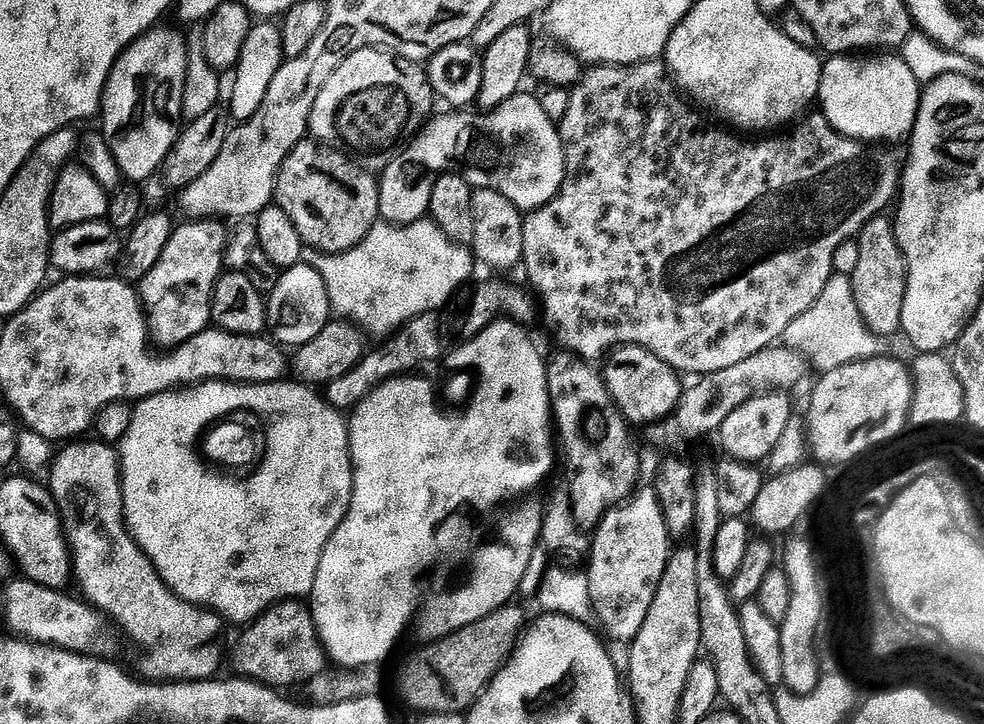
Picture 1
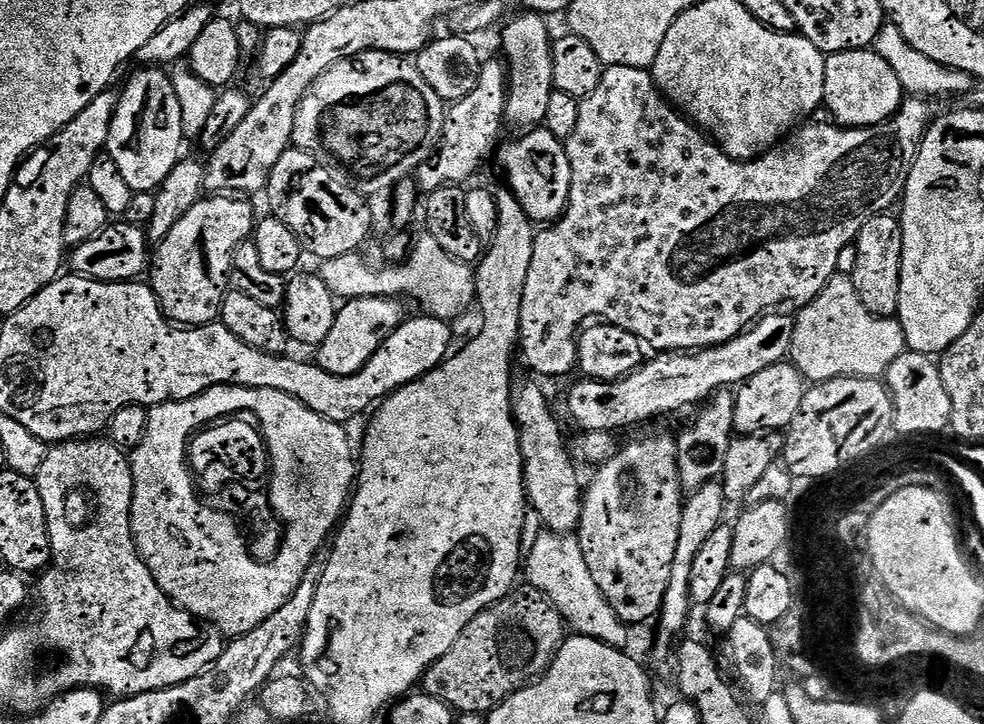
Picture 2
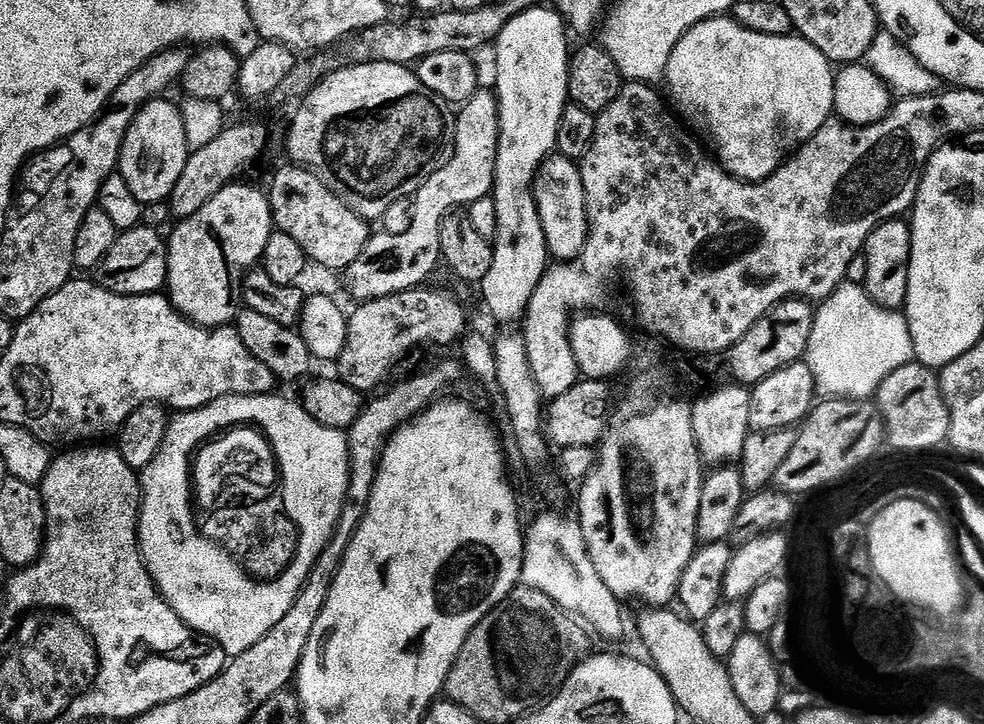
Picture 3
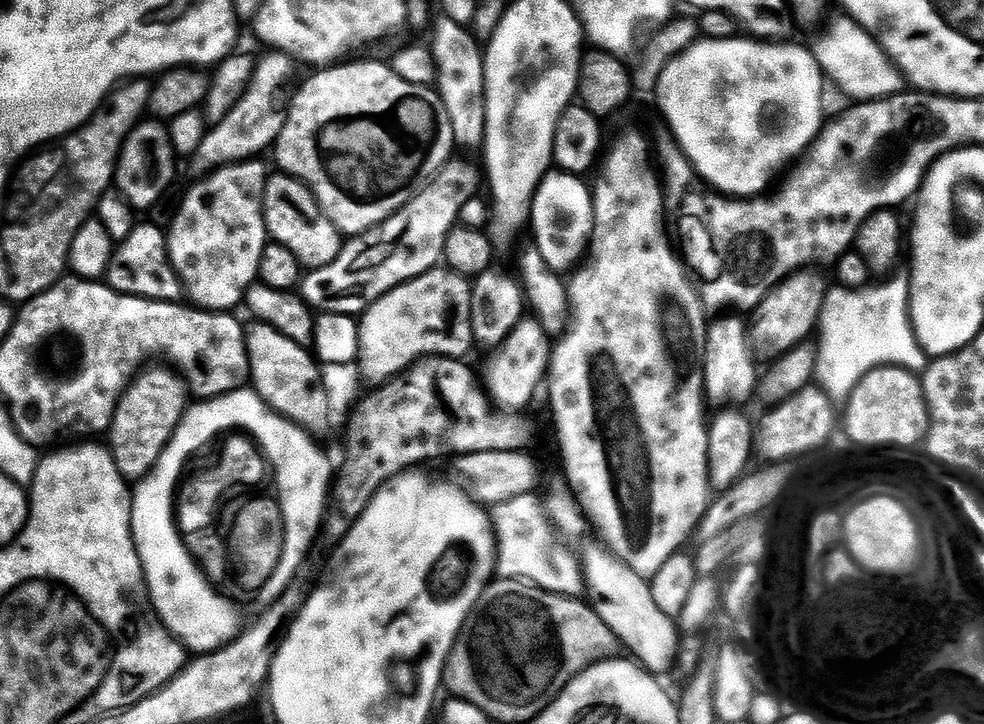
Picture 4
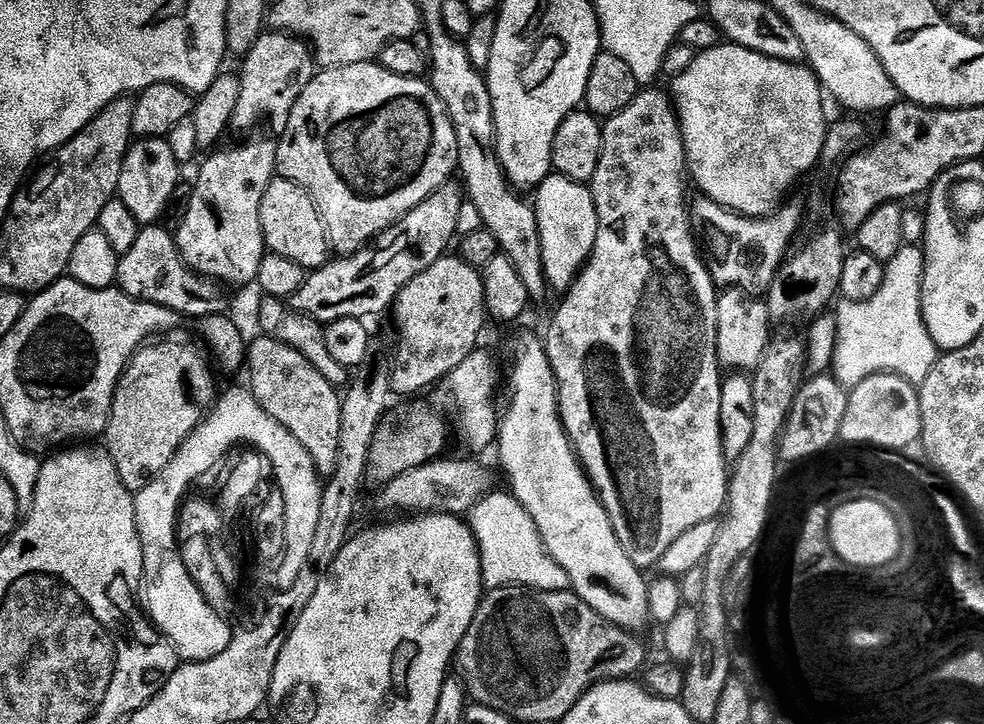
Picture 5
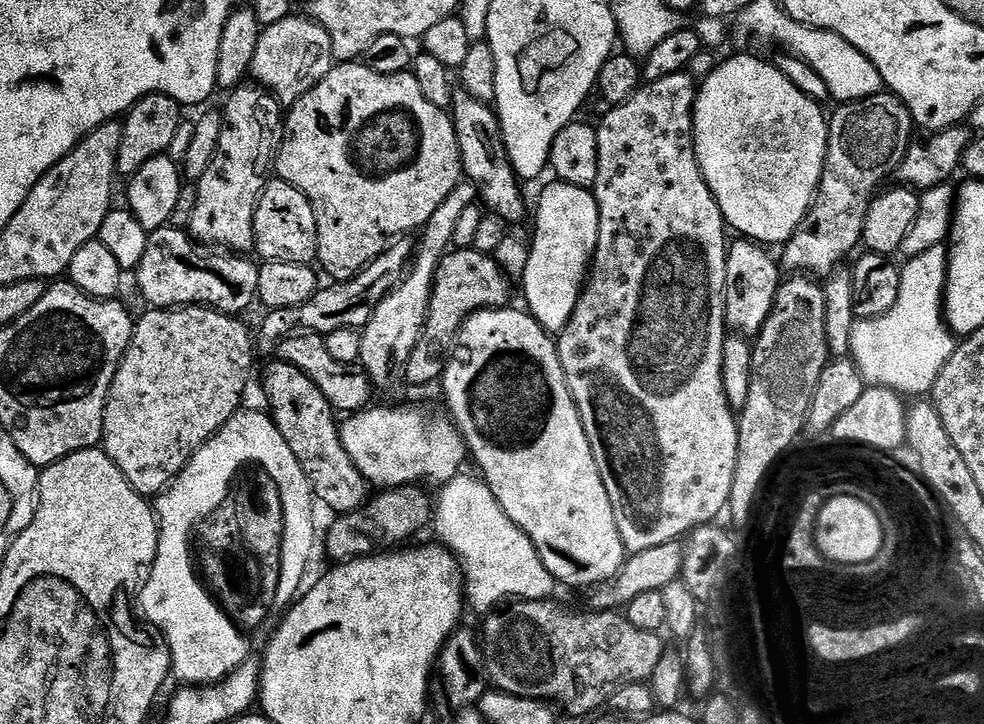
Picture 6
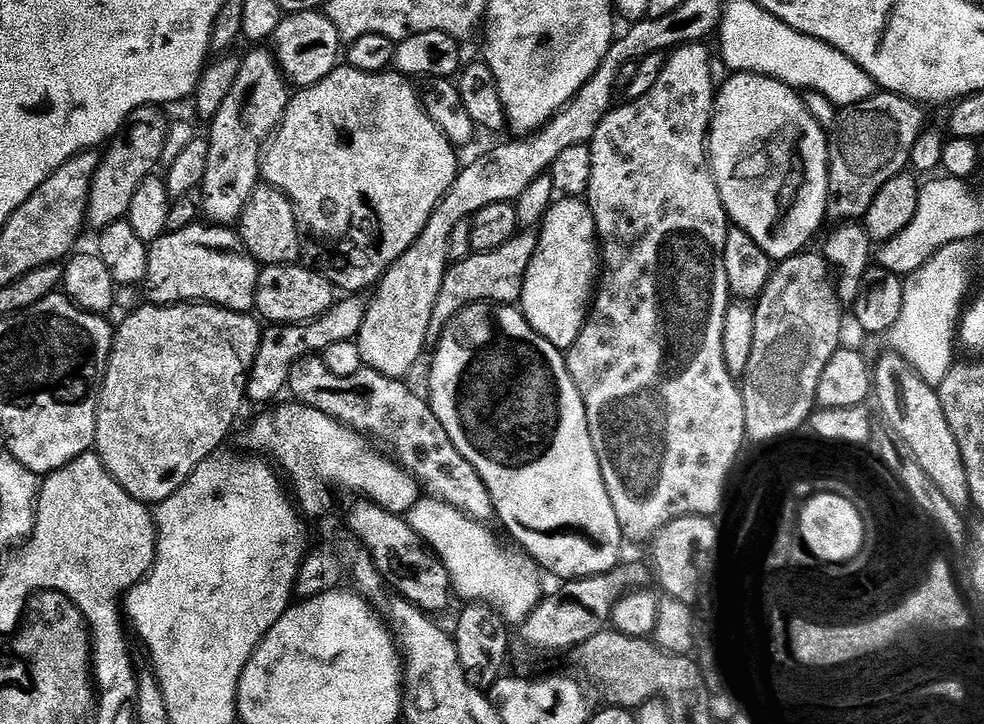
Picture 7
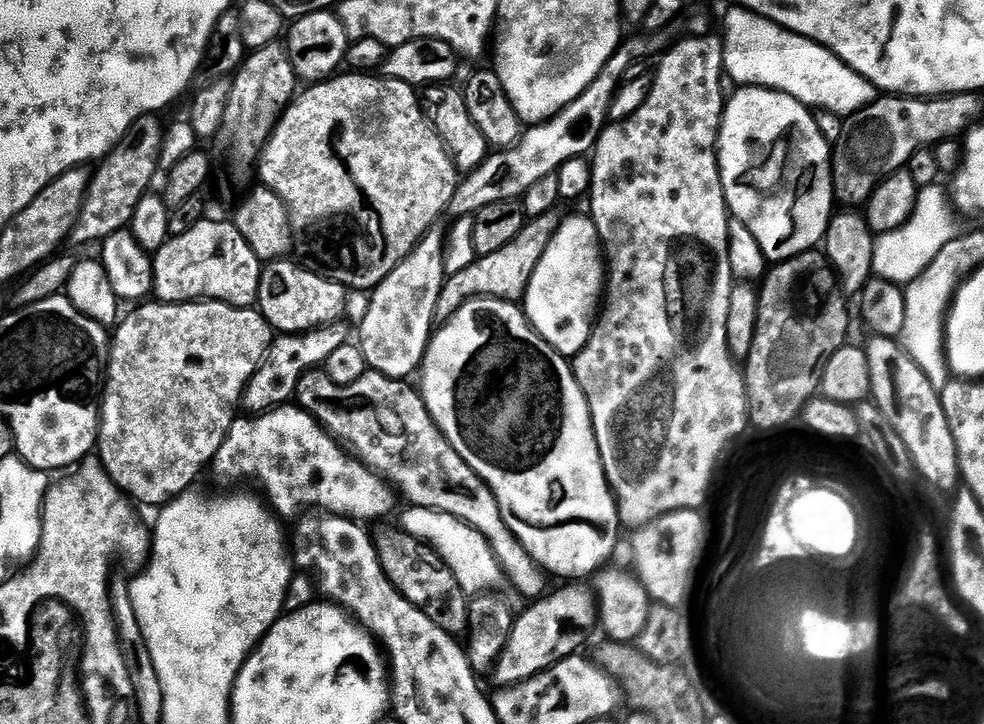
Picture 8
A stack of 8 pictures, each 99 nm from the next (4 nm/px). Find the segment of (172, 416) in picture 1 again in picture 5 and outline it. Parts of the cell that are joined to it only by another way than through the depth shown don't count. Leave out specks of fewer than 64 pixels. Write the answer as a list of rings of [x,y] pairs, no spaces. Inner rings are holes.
[[[251,391],[228,392],[217,399],[213,409],[204,417],[204,421],[198,425],[186,438],[184,445],[178,450],[178,454],[162,470],[162,474],[157,476],[146,485],[142,491],[135,493],[136,502],[136,521],[140,531],[140,541],[144,547],[144,580],[142,583],[142,592],[148,595],[148,604],[146,600],[146,612],[153,624],[160,629],[163,635],[167,636],[176,646],[176,651],[185,661],[199,662],[209,660],[226,650],[230,646],[234,635],[233,629],[228,629],[228,624],[219,616],[217,609],[204,608],[204,600],[196,596],[196,588],[188,584],[188,576],[184,576],[185,568],[180,568],[180,560],[176,560],[176,552],[172,549],[172,511],[180,505],[180,491],[186,488],[186,482],[191,482],[200,470],[208,469],[209,465],[216,461],[220,452],[224,452],[229,444],[236,443],[237,440],[251,440],[264,448],[272,460],[276,460],[277,472],[280,475],[280,481],[284,486],[286,502],[288,503],[288,536],[292,536],[292,564],[300,564],[300,560],[306,560],[304,557],[304,548],[308,548],[308,540],[314,540],[314,530],[318,530],[318,510],[320,509],[320,498],[322,495],[322,477],[316,471],[314,462],[310,454],[306,454],[306,446],[286,430],[270,414],[262,410],[262,406],[254,399]]]

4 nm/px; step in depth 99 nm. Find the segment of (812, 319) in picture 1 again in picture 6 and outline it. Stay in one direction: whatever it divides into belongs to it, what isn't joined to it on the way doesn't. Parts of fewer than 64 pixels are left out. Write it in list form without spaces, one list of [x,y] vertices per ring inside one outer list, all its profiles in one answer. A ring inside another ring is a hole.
[[[943,243],[935,245],[932,249],[911,257],[907,263],[908,265],[900,268],[898,302],[894,302],[894,310],[873,320],[857,320],[853,326],[850,359],[858,366],[865,385],[886,387],[908,398],[924,398],[936,385],[938,374],[942,374],[958,343],[944,318],[944,293],[948,286],[948,249]]]

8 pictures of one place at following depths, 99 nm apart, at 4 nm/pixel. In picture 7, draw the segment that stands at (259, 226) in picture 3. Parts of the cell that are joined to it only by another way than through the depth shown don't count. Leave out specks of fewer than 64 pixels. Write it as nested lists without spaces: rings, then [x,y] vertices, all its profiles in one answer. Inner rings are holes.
[[[256,46],[251,50],[252,53],[248,57],[244,56],[241,59],[241,69],[238,70],[237,81],[234,82],[234,86],[230,89],[230,94],[227,95],[226,100],[222,102],[221,109],[218,110],[216,116],[212,117],[210,120],[210,125],[212,125],[212,133],[206,136],[208,145],[210,146],[210,158],[206,162],[206,178],[204,179],[202,185],[202,193],[204,192],[204,212],[209,216],[207,219],[211,221],[213,225],[216,226],[232,226],[239,221],[242,210],[246,206],[246,202],[250,198],[250,194],[254,194],[256,185],[261,183],[262,180],[262,161],[266,151],[266,145],[271,141],[275,131],[280,127],[280,121],[284,118],[284,111],[288,109],[288,101],[290,99],[290,89],[289,81],[286,79],[283,72],[280,71],[280,65],[276,63],[275,55],[271,51],[267,52],[267,47]]]

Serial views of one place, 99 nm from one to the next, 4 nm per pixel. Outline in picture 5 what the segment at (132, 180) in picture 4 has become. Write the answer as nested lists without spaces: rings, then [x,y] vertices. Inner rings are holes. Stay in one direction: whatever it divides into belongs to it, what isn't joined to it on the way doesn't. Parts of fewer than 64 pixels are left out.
[[[140,138],[129,148],[120,179],[118,199],[126,202],[130,214],[141,226],[152,226],[168,208],[176,187],[180,184],[182,165],[174,158],[174,150],[170,150],[167,139]]]

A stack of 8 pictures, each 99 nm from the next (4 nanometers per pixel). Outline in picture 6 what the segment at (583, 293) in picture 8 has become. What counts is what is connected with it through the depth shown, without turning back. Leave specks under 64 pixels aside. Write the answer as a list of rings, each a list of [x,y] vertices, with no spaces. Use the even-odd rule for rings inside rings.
[[[551,182],[540,192],[536,229],[530,232],[530,258],[522,281],[527,311],[544,331],[559,334],[570,322],[590,275],[598,246],[598,202],[589,189]]]

